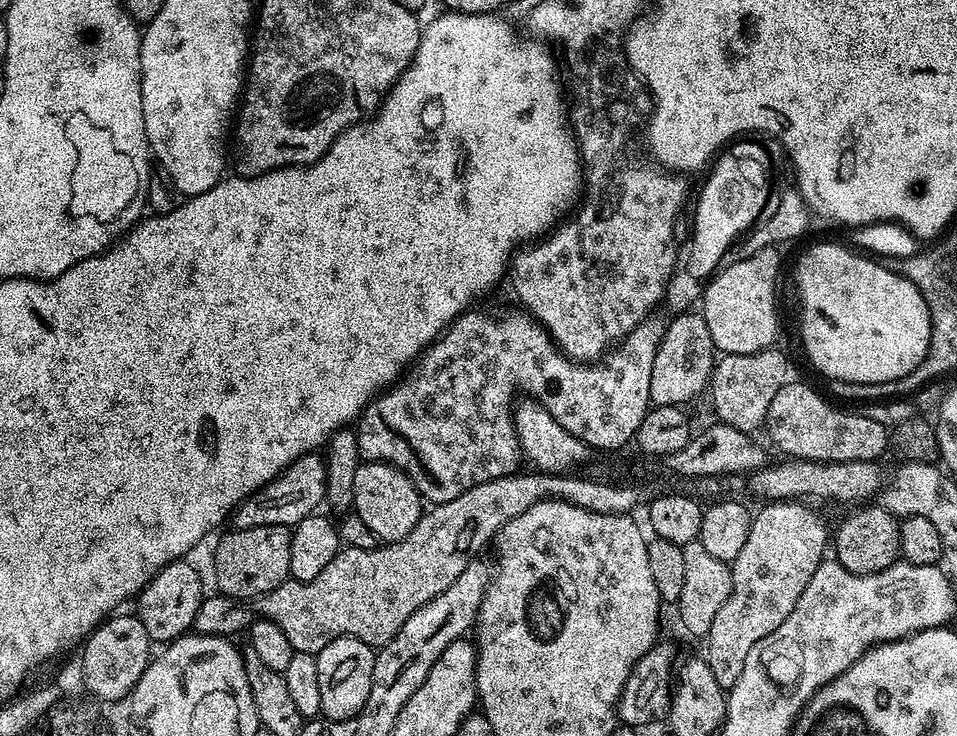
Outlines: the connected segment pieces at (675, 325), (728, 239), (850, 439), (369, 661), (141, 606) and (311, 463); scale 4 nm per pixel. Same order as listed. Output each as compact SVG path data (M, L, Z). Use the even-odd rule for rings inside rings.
M689 310L667 321L664 337L660 339L658 354L654 354L654 370L650 370L650 398L656 406L688 406L688 403L709 387L712 379L714 349L710 326L706 326L699 311Z
M740 140L729 145L715 159L711 165L713 168L698 194L692 236L686 256L684 258L683 255L682 258L682 270L695 280L702 282L711 277L731 251L736 242L734 240L745 235L767 209L770 194L770 156L762 145L746 141Z
M789 382L774 394L766 421L768 436L789 457L798 460L828 461L851 460L879 461L880 455L890 448L890 428L872 416L859 416L856 412L839 412L827 404L808 384Z
M339 636L330 641L320 652L315 653L315 657L323 719L349 720L351 716L356 716L362 710L366 698L370 698L376 661L376 652L372 645L353 636Z
M187 559L170 562L165 568L158 570L158 574L140 591L134 612L139 616L142 626L146 626L149 641L176 640L185 635L201 615L200 603L204 600L204 584L200 581L199 570L188 563Z
M309 454L300 456L287 468L276 480L271 480L266 486L262 486L252 496L246 497L236 507L234 524L238 528L253 528L254 526L274 526L281 524L284 528L291 529L298 522L313 515L316 508L326 496L324 486L324 464L319 455Z

